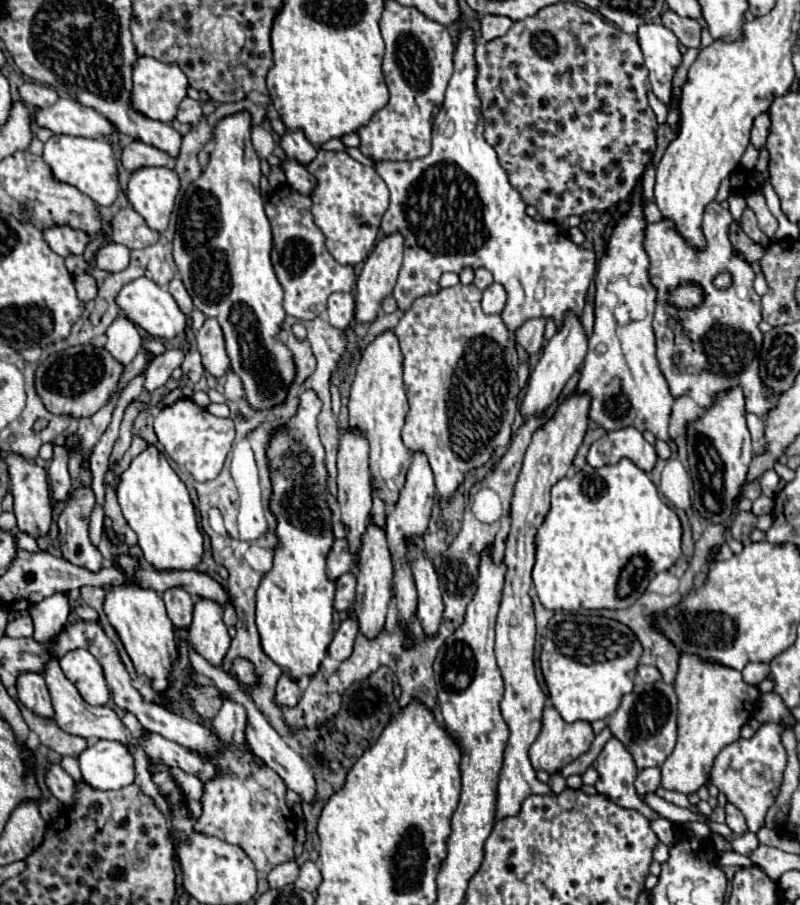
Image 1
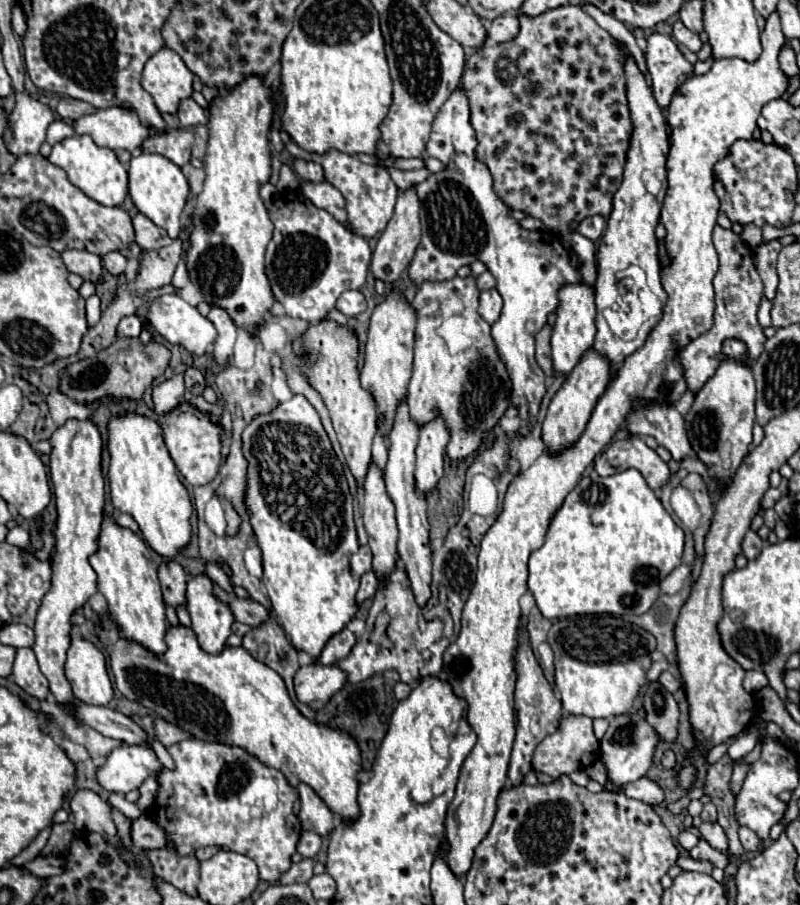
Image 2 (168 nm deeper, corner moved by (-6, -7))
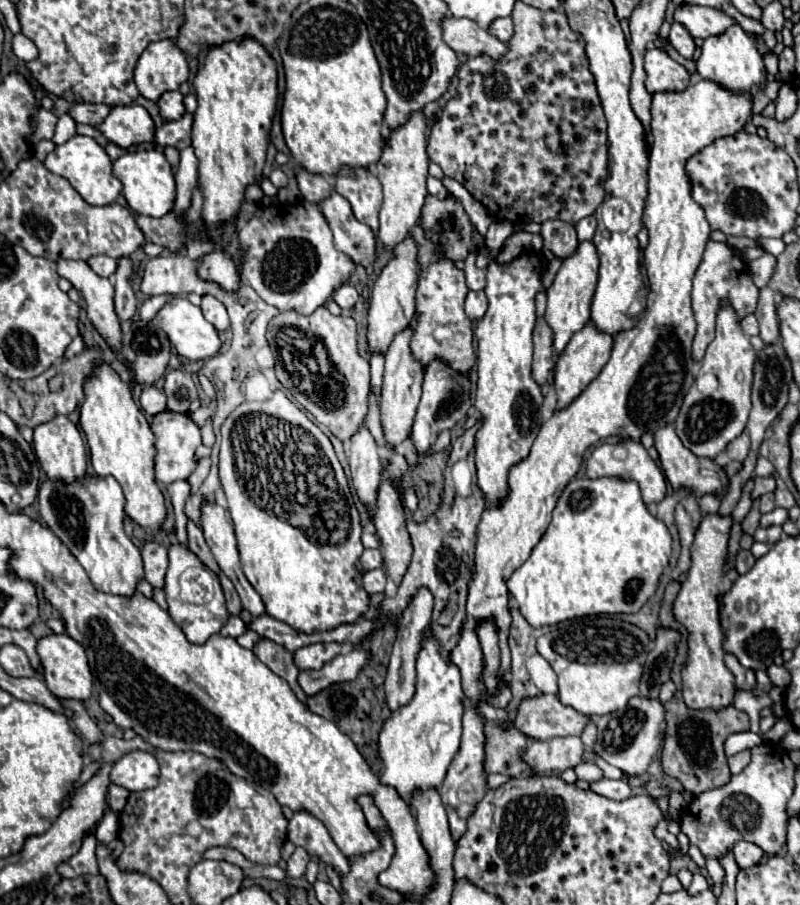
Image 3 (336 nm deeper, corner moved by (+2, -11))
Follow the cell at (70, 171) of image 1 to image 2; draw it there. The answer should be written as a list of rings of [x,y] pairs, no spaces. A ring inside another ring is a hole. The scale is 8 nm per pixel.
[[[74,135],[68,137],[52,147],[52,153],[48,157],[54,165],[62,167],[70,179],[72,185],[76,185],[80,191],[84,191],[90,199],[102,203],[102,205],[122,205],[126,193],[128,193],[128,173],[124,165],[118,161],[112,149],[98,147],[92,137],[88,135]]]

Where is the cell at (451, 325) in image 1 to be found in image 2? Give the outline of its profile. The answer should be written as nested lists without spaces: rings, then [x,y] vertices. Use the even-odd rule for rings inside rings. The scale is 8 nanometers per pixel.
[[[452,277],[448,281],[424,281],[412,301],[418,313],[416,325],[416,345],[414,345],[414,365],[412,379],[408,383],[408,407],[416,423],[424,425],[438,413],[448,421],[448,429],[452,433],[446,453],[454,459],[464,459],[476,453],[484,443],[492,441],[492,427],[498,423],[502,413],[508,409],[508,393],[510,381],[500,361],[494,341],[490,337],[490,325],[478,315],[478,297],[480,291],[476,287],[476,279],[470,277]]]

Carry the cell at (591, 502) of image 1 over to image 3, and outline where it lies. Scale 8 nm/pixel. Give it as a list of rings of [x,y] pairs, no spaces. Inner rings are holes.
[[[602,477],[572,479],[562,491],[558,505],[552,513],[552,523],[534,547],[530,559],[518,567],[508,579],[508,589],[520,605],[520,613],[532,627],[554,625],[574,617],[586,615],[616,615],[638,613],[642,605],[654,595],[662,571],[668,567],[672,555],[672,537],[668,527],[650,515],[640,489],[632,479]]]

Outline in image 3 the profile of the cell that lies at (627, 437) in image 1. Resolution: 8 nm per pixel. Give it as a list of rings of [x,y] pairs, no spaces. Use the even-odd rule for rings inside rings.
[[[620,441],[620,443],[602,443],[598,445],[588,463],[586,463],[586,471],[590,479],[598,479],[598,477],[622,477],[622,479],[632,479],[640,485],[642,491],[642,499],[646,503],[658,503],[666,497],[666,479],[664,473],[658,469],[658,465],[648,457],[646,449],[638,443],[638,441]]]

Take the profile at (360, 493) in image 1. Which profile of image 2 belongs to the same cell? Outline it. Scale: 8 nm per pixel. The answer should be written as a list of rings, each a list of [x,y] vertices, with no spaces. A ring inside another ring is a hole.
[[[322,319],[318,323],[310,323],[308,329],[292,341],[292,351],[298,357],[300,371],[320,395],[324,405],[328,407],[332,425],[338,433],[342,451],[346,455],[348,467],[352,475],[362,481],[364,473],[370,465],[370,449],[372,437],[376,433],[376,401],[374,395],[360,385],[360,371],[358,371],[358,357],[360,357],[360,343],[352,329],[338,325],[332,319]]]

